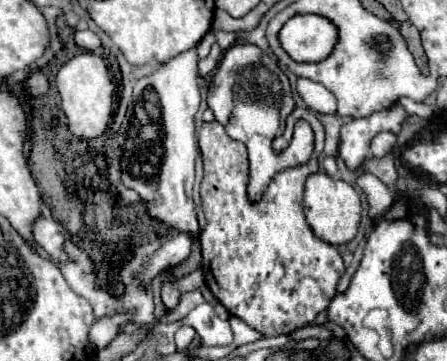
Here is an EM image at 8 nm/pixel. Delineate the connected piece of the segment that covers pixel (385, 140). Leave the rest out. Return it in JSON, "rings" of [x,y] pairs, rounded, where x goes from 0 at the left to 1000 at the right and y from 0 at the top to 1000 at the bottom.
{"rings":[[[852,366],[830,393],[830,427],[839,438],[857,438],[866,421],[875,421],[875,410],[879,410],[879,371],[875,366]]]}

